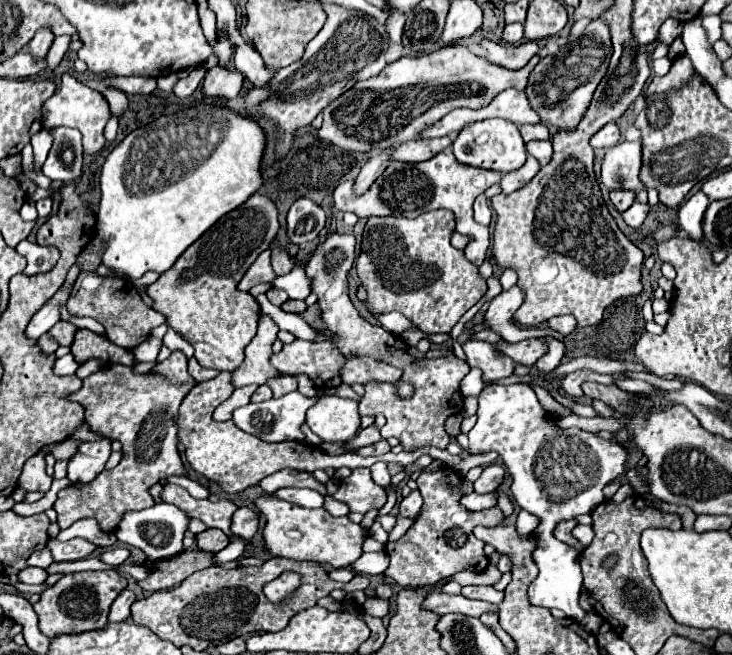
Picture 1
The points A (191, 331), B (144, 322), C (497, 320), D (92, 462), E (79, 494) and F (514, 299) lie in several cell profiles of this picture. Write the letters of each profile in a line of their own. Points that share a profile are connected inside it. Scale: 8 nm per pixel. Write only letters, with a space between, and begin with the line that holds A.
A
B
C F
D
E

